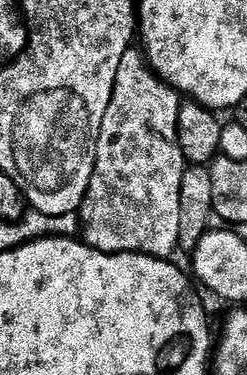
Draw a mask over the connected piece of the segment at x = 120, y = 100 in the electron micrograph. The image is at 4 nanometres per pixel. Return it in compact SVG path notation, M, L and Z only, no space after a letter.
M132 46L129 48L120 62L120 70L116 70L114 97L110 107L104 114L104 122L100 126L100 134L98 135L98 164L94 168L94 180L97 183L91 187L80 209L80 216L86 219L86 236L84 235L84 240L91 248L101 252L141 252L144 256L157 256L159 258L170 258L173 257L172 254L175 255L178 239L180 238L180 188L188 167L184 154L180 150L180 142L178 141L178 115L182 105L183 101L180 99L179 93L175 92L166 81L155 74L145 55L137 47Z

